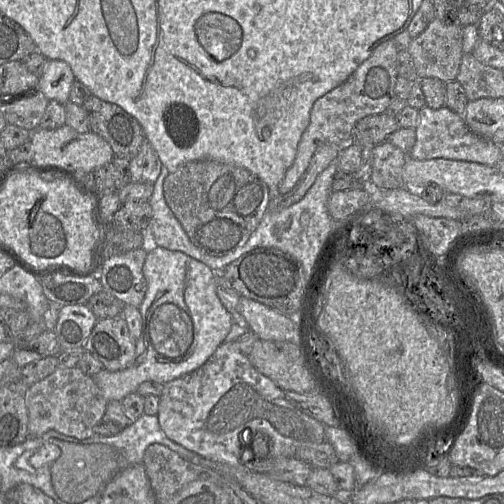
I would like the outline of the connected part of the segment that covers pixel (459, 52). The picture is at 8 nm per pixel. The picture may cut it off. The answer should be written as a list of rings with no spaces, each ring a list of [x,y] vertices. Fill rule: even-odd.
[[[434,18],[423,32],[412,38],[407,51],[419,79],[438,78],[443,83],[455,80],[463,56],[462,27]]]

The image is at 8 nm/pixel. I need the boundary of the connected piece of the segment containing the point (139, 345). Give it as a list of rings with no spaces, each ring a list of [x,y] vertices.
[[[157,246],[147,252],[143,265],[147,291],[139,306],[143,331],[136,339],[134,361],[121,371],[110,372],[103,368],[93,375],[107,401],[121,401],[146,380],[165,384],[192,372],[224,342],[233,319],[217,295],[215,274],[209,266],[181,251]]]

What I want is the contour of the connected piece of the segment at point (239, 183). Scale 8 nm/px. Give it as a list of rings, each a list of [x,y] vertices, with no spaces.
[[[212,159],[191,160],[167,175],[164,198],[190,241],[204,253],[224,256],[243,246],[270,201],[269,187],[249,170]]]

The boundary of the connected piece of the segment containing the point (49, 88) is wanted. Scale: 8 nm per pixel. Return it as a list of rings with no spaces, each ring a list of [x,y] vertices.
[[[49,60],[43,75],[39,78],[39,89],[48,100],[61,104],[69,101],[74,74],[69,64],[62,60]]]

